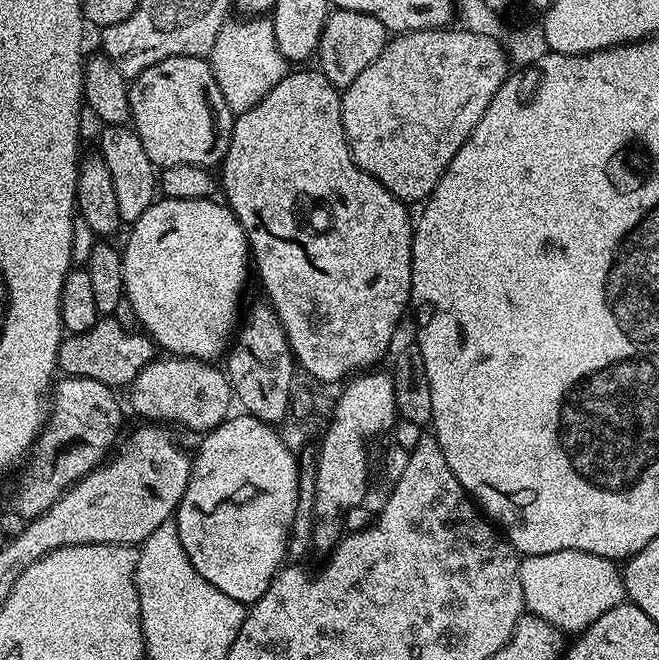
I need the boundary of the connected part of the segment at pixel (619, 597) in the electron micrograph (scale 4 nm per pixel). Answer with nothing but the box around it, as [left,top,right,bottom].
[520,550,626,634]

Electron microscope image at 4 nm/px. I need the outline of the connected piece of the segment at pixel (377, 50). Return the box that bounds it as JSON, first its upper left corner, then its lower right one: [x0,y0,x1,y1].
[315,8,390,90]

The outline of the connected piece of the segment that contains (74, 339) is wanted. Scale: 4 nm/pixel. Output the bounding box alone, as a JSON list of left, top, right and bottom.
[56,318,154,390]

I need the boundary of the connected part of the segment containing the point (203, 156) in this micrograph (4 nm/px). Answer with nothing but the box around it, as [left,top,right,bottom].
[128,56,234,169]

